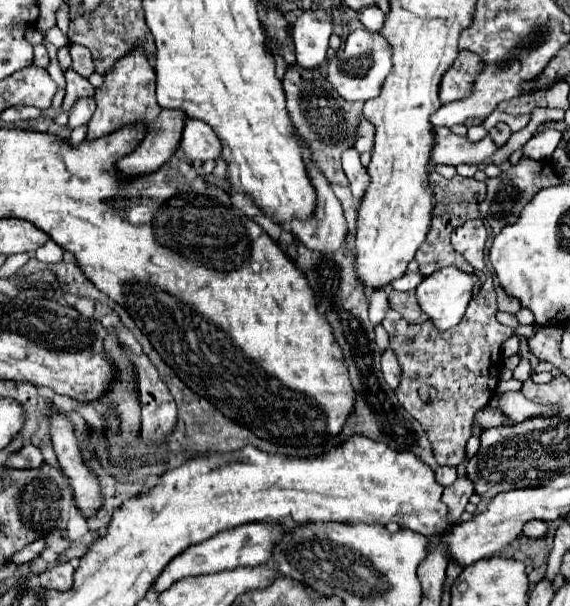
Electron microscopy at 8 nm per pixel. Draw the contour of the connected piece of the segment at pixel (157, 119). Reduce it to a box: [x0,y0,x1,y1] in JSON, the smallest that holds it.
[89,48,185,176]

